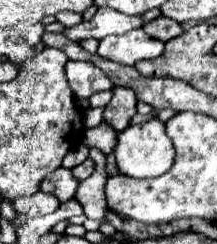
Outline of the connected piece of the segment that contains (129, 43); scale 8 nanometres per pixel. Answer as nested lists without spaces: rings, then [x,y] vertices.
[[[133,29],[125,35],[109,35],[99,41],[97,53],[105,59],[133,65],[139,59],[153,59],[163,53],[163,43],[159,39],[147,37],[143,29]]]

